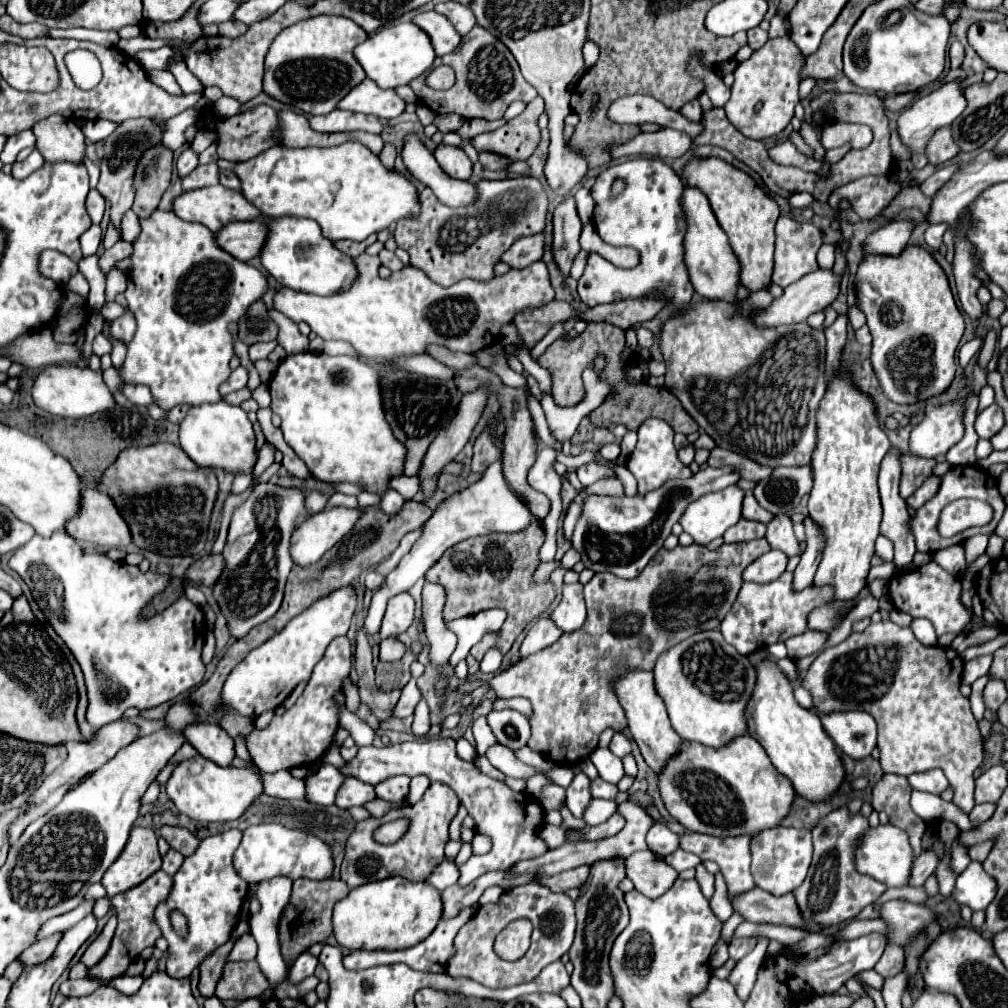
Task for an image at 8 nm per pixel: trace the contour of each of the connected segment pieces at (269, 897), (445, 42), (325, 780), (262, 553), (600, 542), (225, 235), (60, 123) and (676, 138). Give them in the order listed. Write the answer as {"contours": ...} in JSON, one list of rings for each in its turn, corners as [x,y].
{"contours":[[[[276,876],[276,878],[270,878],[270,880],[264,880],[264,882],[258,882],[258,884],[250,884],[250,890],[248,890],[248,900],[258,900],[260,902],[260,912],[258,914],[248,913],[241,916],[241,920],[249,924],[250,930],[252,930],[252,936],[254,940],[258,942],[258,956],[256,956],[256,962],[260,966],[260,970],[266,974],[266,978],[270,980],[270,988],[258,998],[260,1004],[262,1002],[268,1002],[274,998],[274,988],[284,982],[286,978],[286,972],[288,972],[288,966],[282,958],[282,952],[280,952],[280,940],[278,940],[278,922],[280,922],[280,914],[284,910],[284,906],[288,906],[290,902],[290,896],[292,896],[292,880],[286,878],[286,876]]],[[[434,10],[420,12],[414,18],[414,24],[422,26],[422,30],[432,38],[432,44],[438,56],[446,56],[460,46],[462,36],[458,34],[454,24],[444,14],[438,14]]],[[[322,764],[316,774],[306,780],[306,798],[320,806],[332,806],[346,776],[330,764]]],[[[270,482],[258,484],[252,496],[234,510],[222,554],[228,562],[228,568],[244,576],[220,576],[214,586],[214,598],[218,600],[234,638],[242,638],[250,628],[266,622],[278,612],[284,584],[288,572],[292,570],[288,538],[304,518],[304,494],[296,488],[280,488]]],[[[706,466],[692,478],[668,482],[668,486],[662,486],[660,490],[654,490],[644,498],[640,496],[612,498],[592,494],[584,500],[582,514],[572,534],[572,546],[582,556],[586,568],[594,572],[610,572],[620,578],[634,578],[662,548],[664,540],[670,536],[672,526],[678,522],[680,514],[692,500],[698,500],[708,492],[724,490],[726,486],[736,484],[738,478],[740,476],[732,468]]],[[[262,220],[250,222],[230,222],[224,230],[216,232],[216,240],[224,250],[228,250],[234,258],[248,262],[260,256],[268,238],[268,226]]],[[[50,116],[46,122],[36,122],[36,126],[32,126],[32,132],[36,134],[36,148],[44,154],[46,162],[84,164],[84,134],[72,120]]],[[[662,128],[652,134],[638,134],[632,142],[626,142],[612,150],[614,158],[622,156],[658,156],[658,158],[678,158],[692,146],[692,138],[686,132]]]]}

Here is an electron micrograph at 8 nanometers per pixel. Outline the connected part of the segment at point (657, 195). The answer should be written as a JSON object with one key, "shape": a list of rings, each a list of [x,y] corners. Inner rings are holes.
{"shape":[[[636,158],[622,164],[604,168],[594,186],[592,198],[596,198],[594,228],[600,238],[610,246],[630,246],[638,250],[640,264],[634,268],[616,268],[600,254],[590,254],[586,270],[578,280],[578,296],[586,306],[598,306],[608,302],[620,302],[626,298],[646,298],[660,294],[674,312],[684,310],[694,294],[688,268],[684,262],[684,236],[686,216],[682,208],[686,184],[682,178],[662,160]],[[614,178],[626,180],[626,190],[618,198],[610,198],[610,186]]]}

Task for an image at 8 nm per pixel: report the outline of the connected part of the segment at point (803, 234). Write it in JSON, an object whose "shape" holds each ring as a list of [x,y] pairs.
{"shape":[[[780,216],[776,222],[776,254],[772,282],[782,288],[798,282],[808,272],[818,270],[816,252],[822,246],[822,234],[812,222],[796,222]]]}

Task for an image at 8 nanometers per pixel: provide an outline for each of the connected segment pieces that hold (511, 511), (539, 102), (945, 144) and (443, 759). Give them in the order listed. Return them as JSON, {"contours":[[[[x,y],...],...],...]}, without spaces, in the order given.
{"contours":[[[[500,460],[494,462],[478,482],[474,482],[472,486],[468,486],[466,490],[452,494],[450,498],[446,498],[436,512],[432,514],[432,518],[426,522],[424,534],[420,536],[420,540],[416,542],[416,546],[412,546],[412,550],[400,560],[400,564],[386,576],[384,584],[380,586],[380,590],[374,594],[368,616],[366,616],[366,632],[374,634],[380,628],[384,610],[386,610],[386,602],[388,598],[392,598],[398,592],[406,592],[410,590],[418,578],[422,578],[428,568],[432,566],[432,562],[436,562],[446,550],[448,546],[454,546],[466,538],[472,536],[484,536],[484,534],[492,534],[492,532],[520,532],[524,528],[528,528],[532,522],[540,520],[538,516],[534,516],[524,502],[518,500],[518,496],[506,486],[506,480],[502,476],[502,464]]],[[[536,96],[522,114],[508,120],[494,132],[478,134],[470,142],[478,152],[492,150],[496,154],[508,154],[512,160],[526,160],[538,146],[540,128],[538,116],[544,112],[544,100]]],[[[940,128],[940,130],[930,138],[926,147],[928,161],[934,165],[939,165],[950,160],[950,158],[954,158],[958,152],[960,152],[960,150],[958,150],[958,146],[956,146],[954,140],[952,140],[950,128]]],[[[428,738],[428,740],[420,740],[420,742],[402,742],[402,744],[394,744],[394,746],[382,746],[382,748],[376,748],[376,746],[366,746],[366,748],[360,748],[358,750],[358,756],[348,762],[346,768],[342,768],[342,772],[346,776],[354,776],[366,784],[372,784],[376,786],[378,782],[382,780],[388,780],[388,778],[394,778],[394,776],[408,776],[408,778],[414,778],[414,776],[428,776],[430,782],[442,782],[446,786],[450,786],[456,796],[460,798],[460,804],[468,810],[468,816],[474,820],[474,832],[476,834],[486,834],[490,836],[492,840],[492,848],[490,852],[486,852],[484,856],[470,856],[466,864],[460,866],[460,884],[468,884],[472,882],[474,878],[486,874],[486,872],[494,872],[494,870],[508,870],[512,868],[518,860],[526,860],[526,858],[538,858],[540,854],[546,854],[548,852],[548,844],[538,836],[542,824],[544,824],[544,810],[542,806],[538,804],[536,798],[524,794],[524,792],[514,792],[510,790],[504,782],[498,782],[486,774],[482,774],[474,762],[466,762],[462,760],[458,754],[456,754],[456,740],[454,738]]]]}

